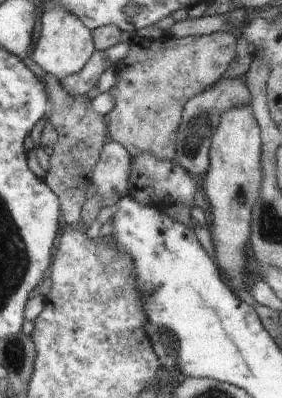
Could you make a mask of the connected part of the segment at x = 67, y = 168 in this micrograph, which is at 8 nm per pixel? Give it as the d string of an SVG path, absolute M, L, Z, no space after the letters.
M46 74L43 82L46 91L49 92L50 115L47 115L47 123L50 122L58 134L53 145L50 166L46 171L46 183L61 200L61 208L64 224L70 228L82 227L80 211L85 200L85 191L92 184L91 175L101 154L101 149L108 138L106 117L97 114L91 108L91 100L86 94L73 96L56 76Z

